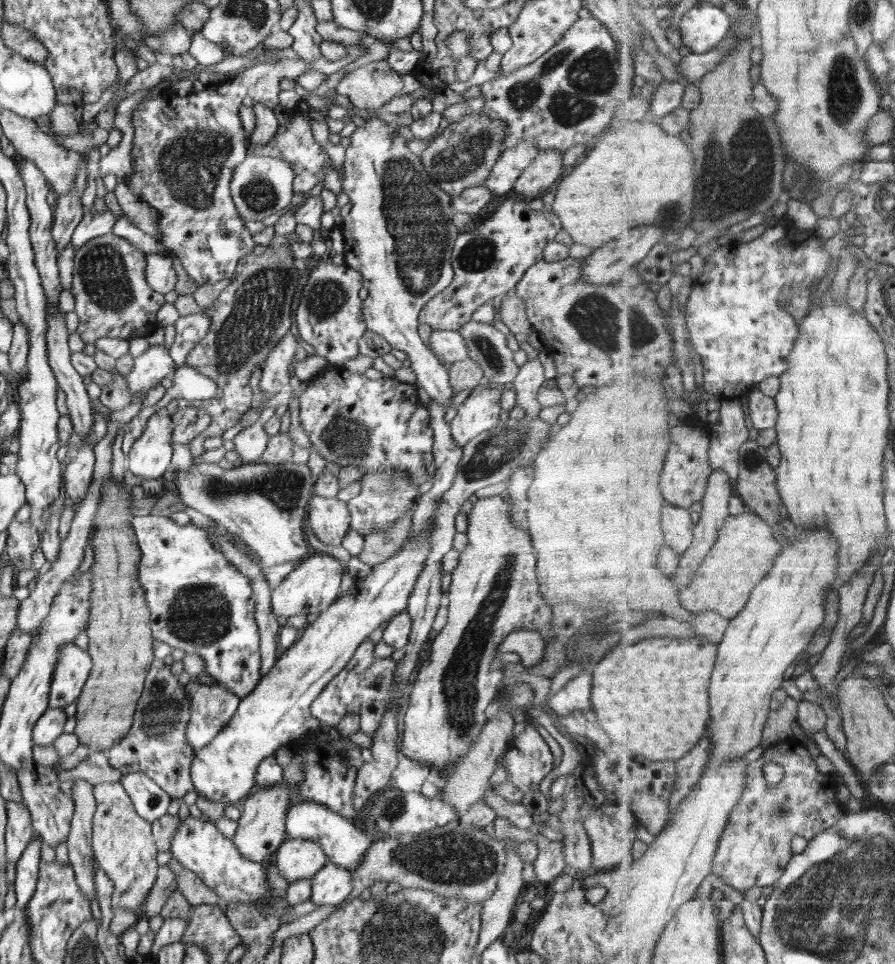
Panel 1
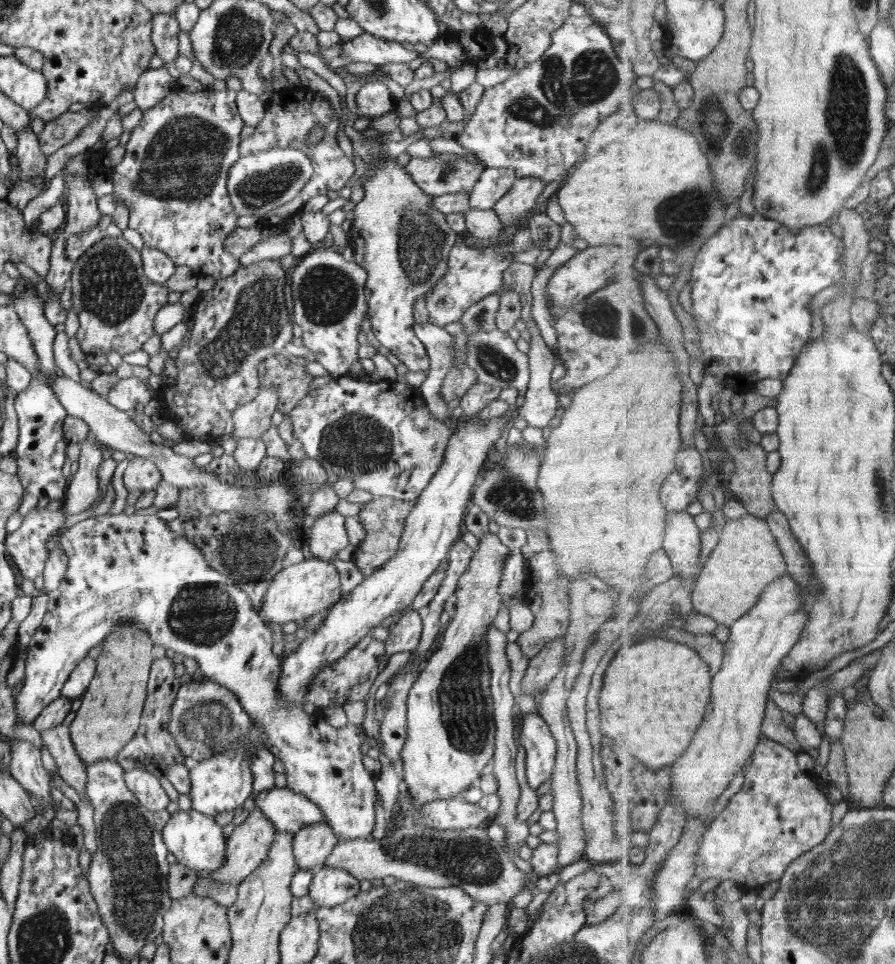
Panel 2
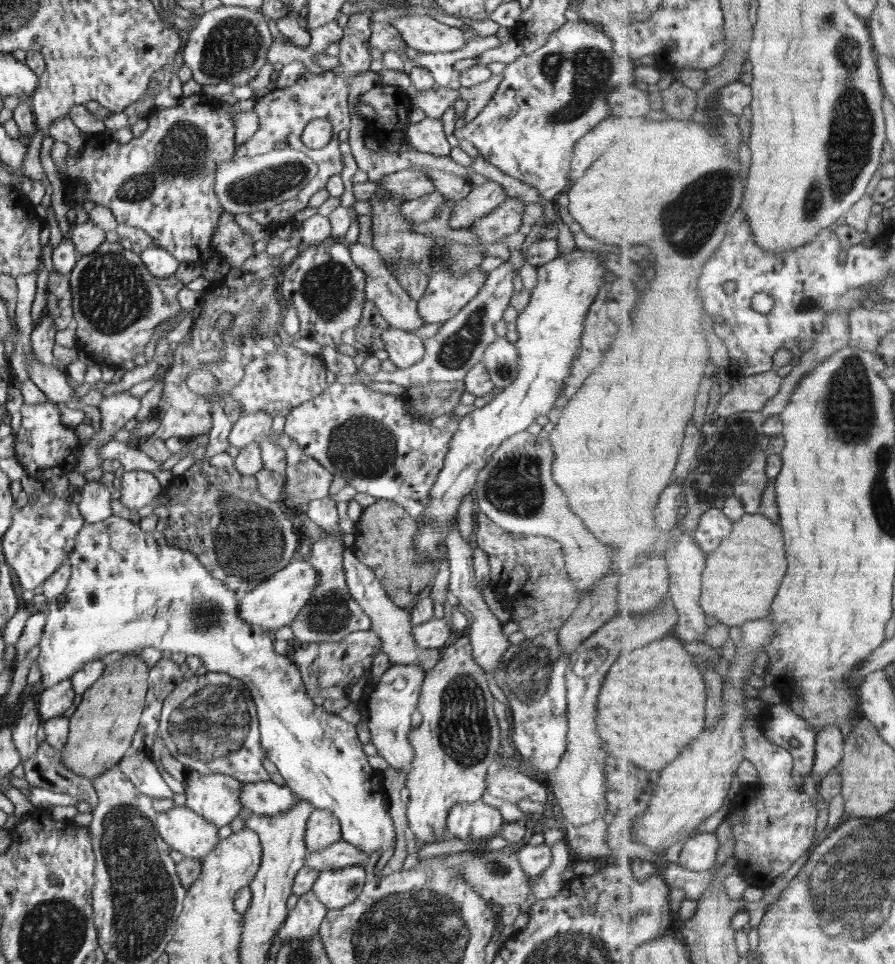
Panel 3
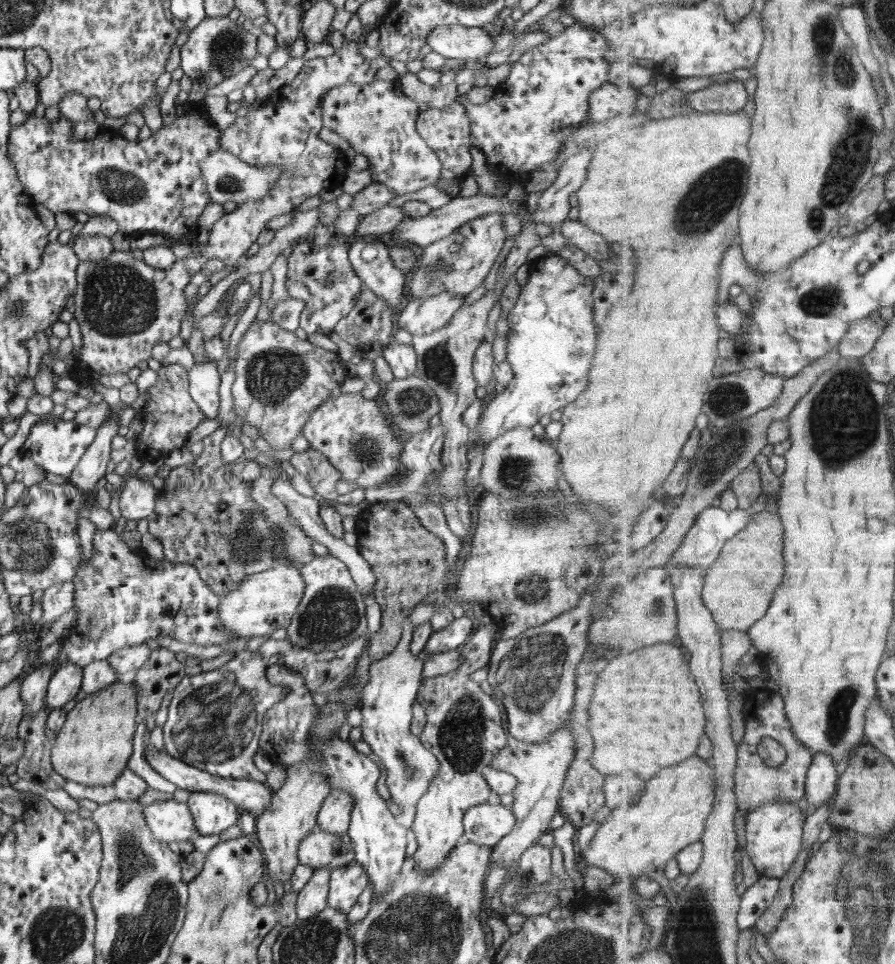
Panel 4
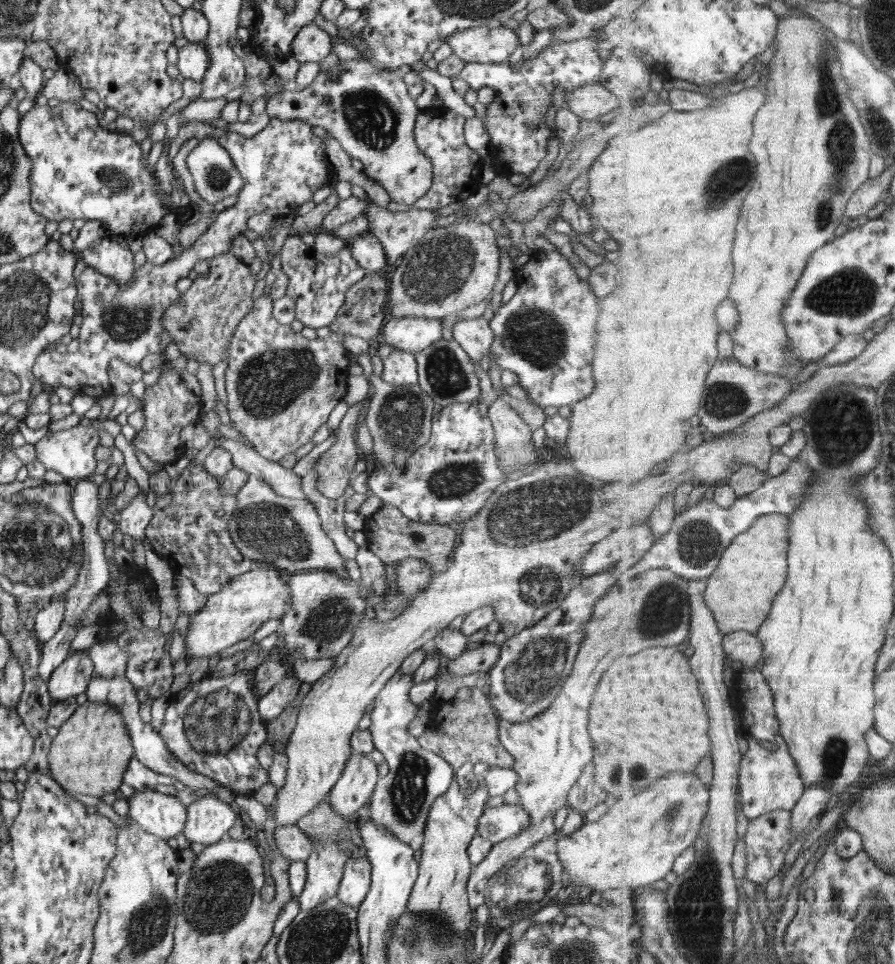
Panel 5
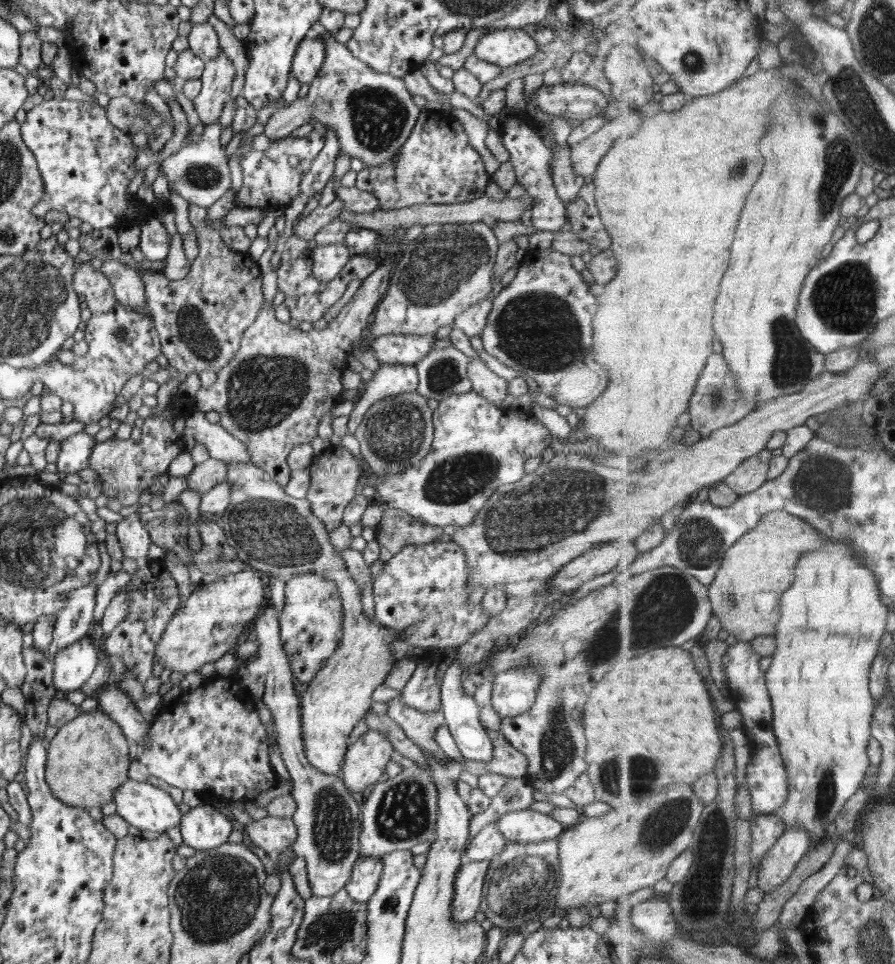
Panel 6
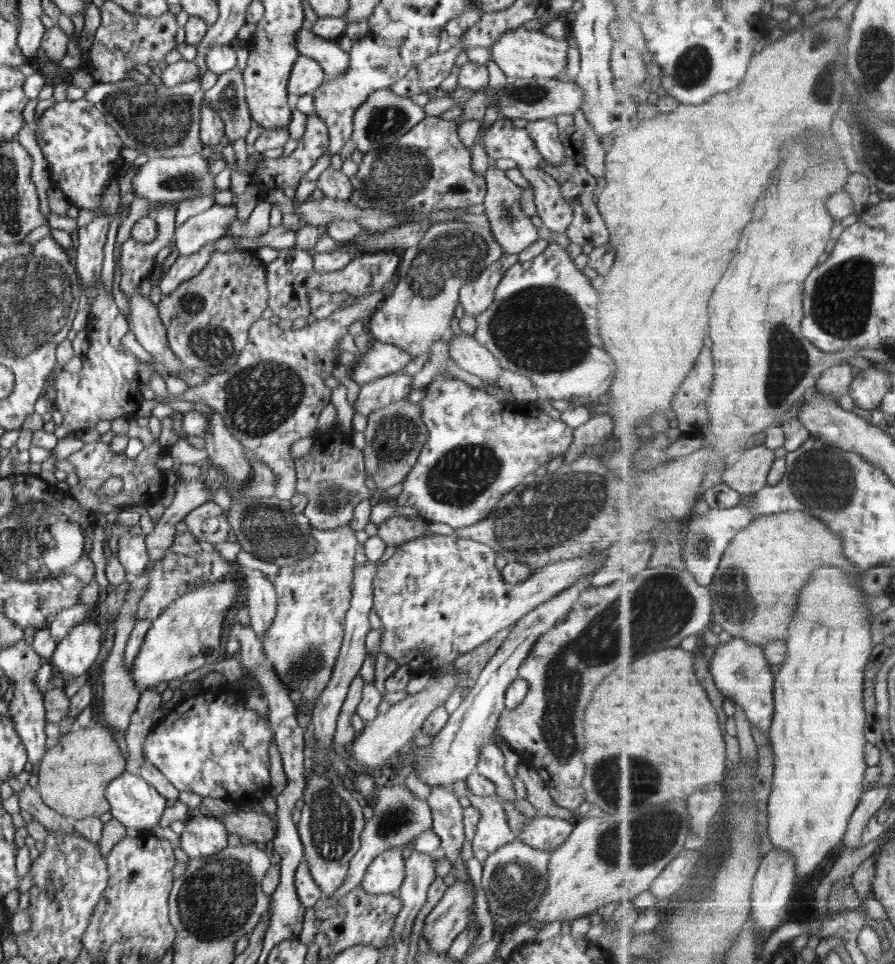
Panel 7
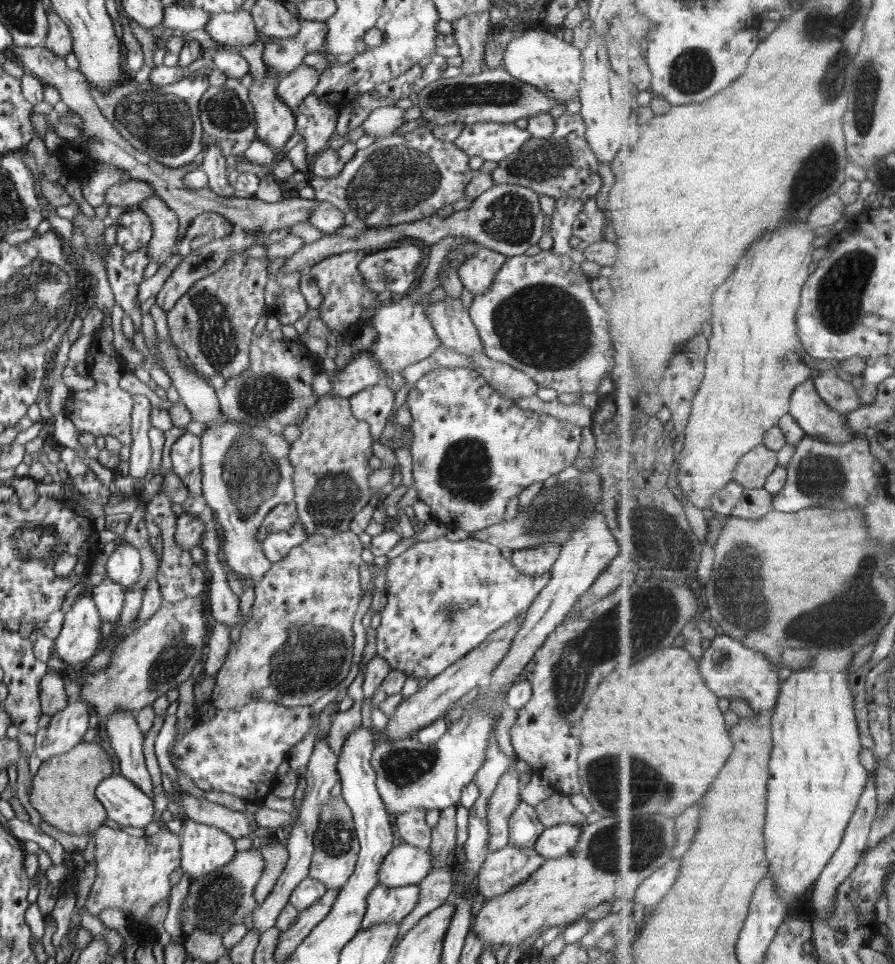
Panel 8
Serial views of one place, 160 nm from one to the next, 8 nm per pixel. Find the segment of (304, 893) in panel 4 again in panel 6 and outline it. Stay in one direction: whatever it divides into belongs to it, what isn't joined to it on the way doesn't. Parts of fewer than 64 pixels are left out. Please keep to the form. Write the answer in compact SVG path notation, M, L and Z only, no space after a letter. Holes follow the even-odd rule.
M270 600L253 623L259 642L256 660L237 670L236 680L243 693L253 702L263 702L270 709L280 754L294 782L291 791L298 808L294 812L297 838L292 851L305 860L307 877L313 897L330 897L345 888L352 874L354 861L360 849L360 806L344 787L342 778L324 775L312 767L306 759L301 729L301 712L298 692L301 688L294 683L291 664L281 645L279 618Z

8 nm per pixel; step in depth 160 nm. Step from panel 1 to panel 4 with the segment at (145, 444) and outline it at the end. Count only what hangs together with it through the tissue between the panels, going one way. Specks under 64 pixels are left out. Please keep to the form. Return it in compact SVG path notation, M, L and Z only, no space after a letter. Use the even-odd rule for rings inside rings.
M138 476L128 479L120 491L120 498L116 498L121 516L138 521L147 518L154 510L157 491L151 481L143 481Z

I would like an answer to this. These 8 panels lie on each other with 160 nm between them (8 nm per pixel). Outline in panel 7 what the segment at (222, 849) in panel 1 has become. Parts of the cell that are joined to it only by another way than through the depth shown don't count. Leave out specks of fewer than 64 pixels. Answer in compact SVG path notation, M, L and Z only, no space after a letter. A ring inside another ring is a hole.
M124 772L112 780L104 791L110 804L112 817L126 828L152 829L158 823L166 807L166 798L159 794L140 776Z

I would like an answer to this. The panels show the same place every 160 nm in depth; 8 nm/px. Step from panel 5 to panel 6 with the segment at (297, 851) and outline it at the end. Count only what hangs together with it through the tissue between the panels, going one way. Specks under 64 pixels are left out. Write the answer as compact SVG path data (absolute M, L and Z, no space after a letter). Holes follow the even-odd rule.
M269 815L263 819L253 820L243 832L248 844L260 847L272 856L288 851L297 838L293 819Z

